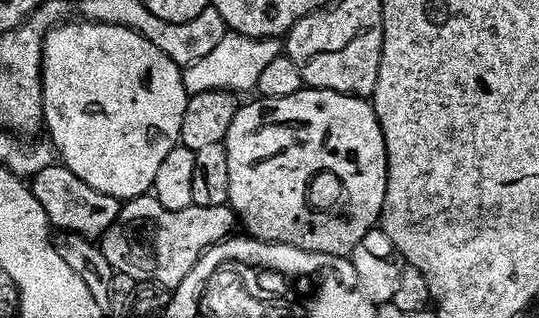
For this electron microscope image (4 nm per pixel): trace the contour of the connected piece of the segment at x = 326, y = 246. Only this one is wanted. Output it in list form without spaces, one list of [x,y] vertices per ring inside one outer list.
[[[303,86],[299,91],[286,97],[256,97],[253,103],[237,106],[234,121],[230,121],[230,129],[224,138],[226,149],[226,165],[230,165],[230,193],[228,203],[237,216],[244,218],[247,229],[259,239],[269,239],[271,243],[289,243],[307,251],[321,251],[327,255],[351,256],[354,245],[366,237],[366,233],[381,222],[385,214],[384,198],[386,197],[386,181],[388,180],[388,158],[386,145],[382,137],[382,129],[376,120],[371,102],[358,95],[343,95],[330,89]]]

